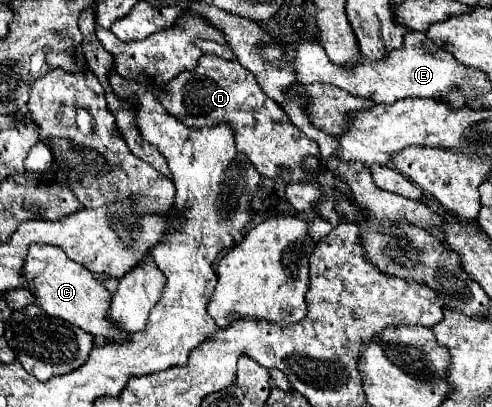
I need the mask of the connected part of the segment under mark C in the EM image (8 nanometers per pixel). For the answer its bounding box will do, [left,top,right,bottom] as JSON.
[24,243,130,343]

